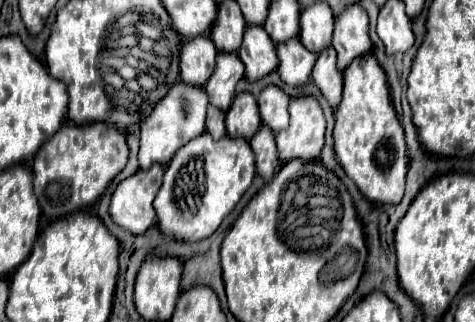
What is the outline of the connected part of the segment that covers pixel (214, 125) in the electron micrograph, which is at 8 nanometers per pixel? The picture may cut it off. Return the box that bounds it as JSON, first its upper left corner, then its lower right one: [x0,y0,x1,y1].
[205,104,225,140]

